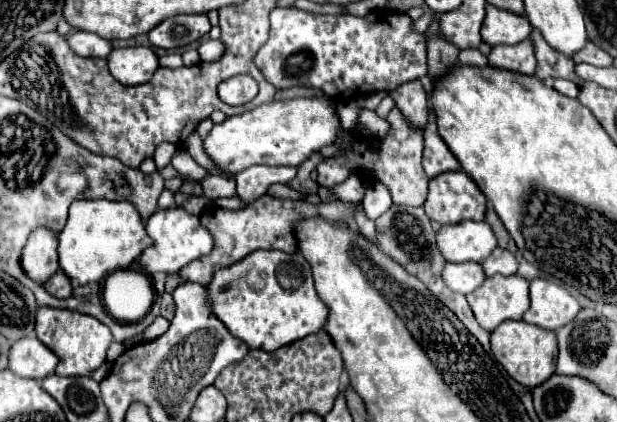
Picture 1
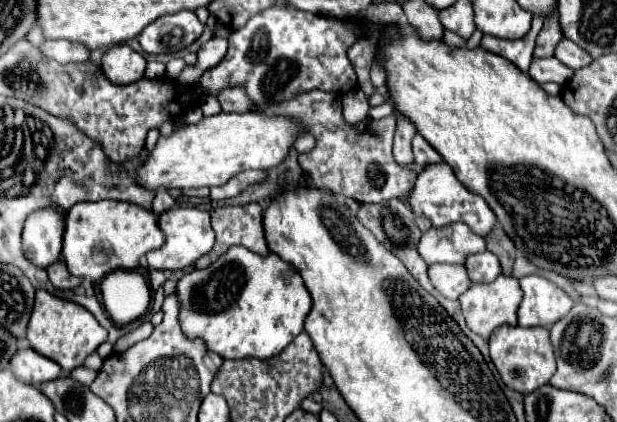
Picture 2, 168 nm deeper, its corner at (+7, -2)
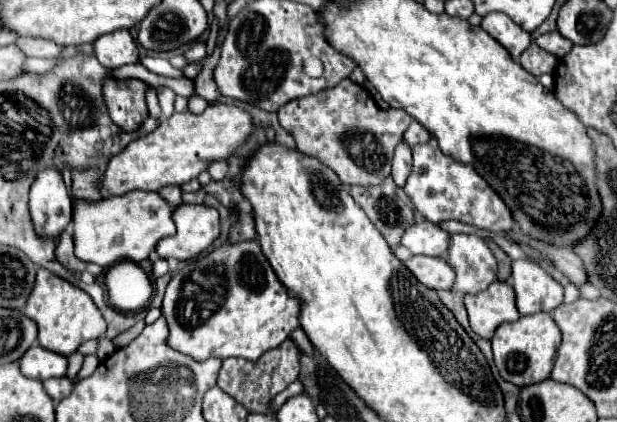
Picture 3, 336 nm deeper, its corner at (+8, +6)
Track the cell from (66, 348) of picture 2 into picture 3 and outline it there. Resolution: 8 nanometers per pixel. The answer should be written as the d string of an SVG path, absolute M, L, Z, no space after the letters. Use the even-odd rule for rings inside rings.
M40 269L36 275L36 285L28 297L24 313L38 325L38 343L54 353L72 355L84 341L98 339L106 333L106 321L94 301L82 289L70 285L68 281Z

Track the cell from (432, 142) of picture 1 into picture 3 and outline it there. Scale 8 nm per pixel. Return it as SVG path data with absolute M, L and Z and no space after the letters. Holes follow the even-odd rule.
M412 121L412 125L406 129L404 133L404 141L412 147L412 145L420 145L420 143L428 143L430 141L430 135L424 127L420 127L418 121Z

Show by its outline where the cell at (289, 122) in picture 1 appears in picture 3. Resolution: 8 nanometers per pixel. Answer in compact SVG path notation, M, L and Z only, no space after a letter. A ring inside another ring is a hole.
M222 103L208 105L202 115L194 115L190 111L174 113L170 119L160 121L160 125L152 133L148 133L140 139L134 139L132 143L128 143L128 147L122 153L118 153L110 159L108 169L104 171L102 189L108 189L112 195L124 195L124 193L130 193L136 189L158 191L164 185L182 185L186 181L196 179L198 173L202 173L210 167L210 163L226 161L228 157L232 157L236 153L236 149L248 141L252 129L254 129L252 115L234 105L222 105Z

